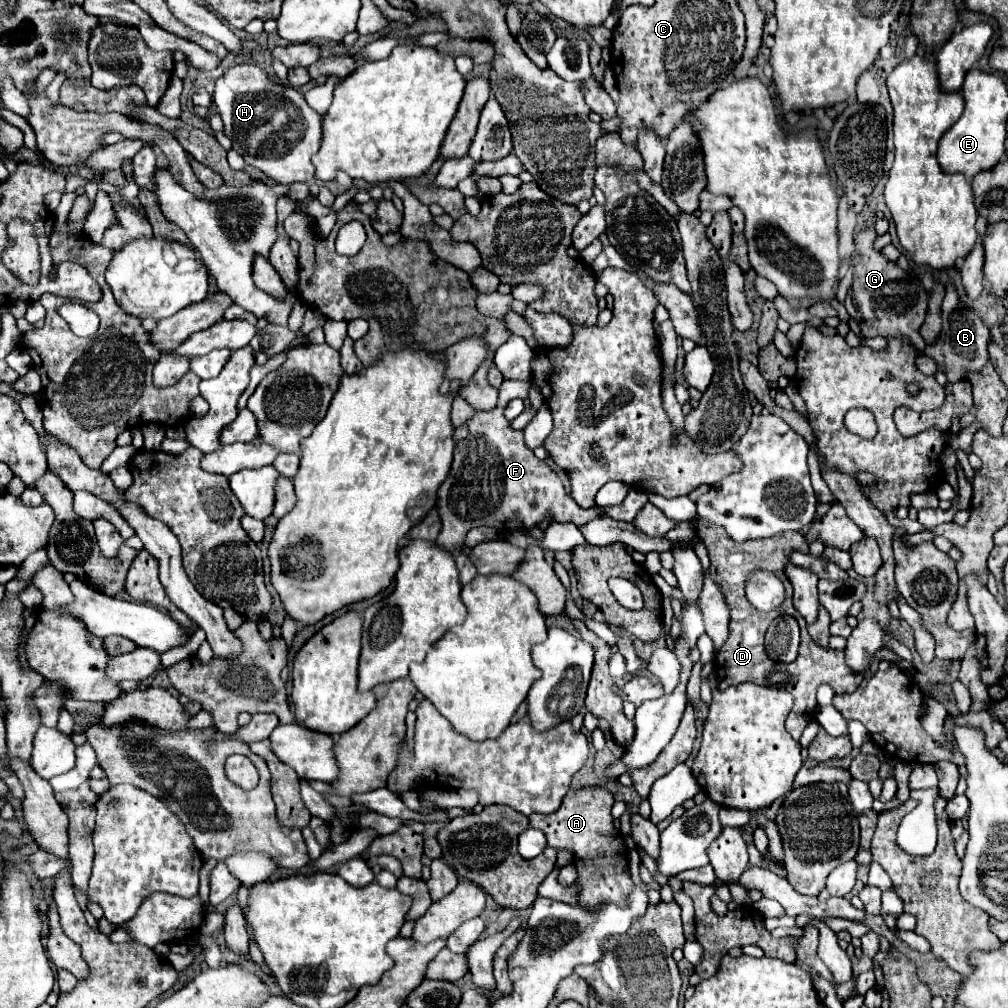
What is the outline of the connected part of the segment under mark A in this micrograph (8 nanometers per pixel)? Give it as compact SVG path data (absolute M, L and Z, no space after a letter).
M586 786L580 790L568 790L568 794L562 800L562 806L552 812L552 814L532 814L530 816L530 826L538 828L546 834L548 846L552 848L568 848L574 854L574 864L578 868L578 884L582 888L580 892L580 906L584 908L596 908L604 902L614 902L618 906L626 904L628 892L632 890L632 878L630 878L630 868L628 868L628 850L626 844L622 840L622 836L618 836L616 828L614 828L614 818L610 814L610 808L614 804L614 794L606 788L600 786Z

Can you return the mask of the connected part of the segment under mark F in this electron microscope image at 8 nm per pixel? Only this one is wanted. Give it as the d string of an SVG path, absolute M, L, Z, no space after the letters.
M504 380L500 386L500 396L498 404L490 412L476 412L476 416L464 424L462 428L456 428L454 438L456 438L456 450L454 450L454 462L450 468L448 478L438 490L438 512L442 518L442 530L436 538L436 544L448 548L452 554L460 552L464 546L464 538L470 528L474 526L492 526L498 532L514 532L514 530L528 530L536 524L540 524L548 514L552 516L554 522L574 522L578 528L588 524L592 518L604 516L597 508L583 509L572 500L572 496L566 494L564 484L560 476L542 460L534 458L530 448L524 444L524 432L514 430L510 422L504 418L504 408L512 398L529 395L530 383L521 381Z

